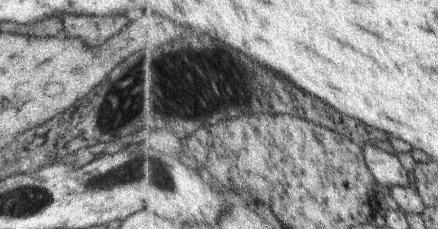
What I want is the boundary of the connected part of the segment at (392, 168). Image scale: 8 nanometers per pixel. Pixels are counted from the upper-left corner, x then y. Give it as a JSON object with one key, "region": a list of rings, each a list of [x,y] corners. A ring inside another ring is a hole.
{"region":[[[367,146],[367,164],[370,166],[371,172],[374,172],[375,178],[383,186],[393,188],[397,185],[408,187],[411,184],[409,172],[405,170],[405,166],[401,164],[401,160],[377,146]]]}

